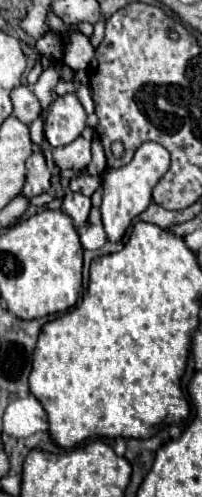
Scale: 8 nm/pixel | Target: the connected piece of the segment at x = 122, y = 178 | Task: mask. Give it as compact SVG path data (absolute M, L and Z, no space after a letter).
M145 142L135 152L133 160L125 168L105 170L103 172L103 204L101 204L101 218L111 242L119 242L133 222L149 204L151 204L151 190L161 180L161 176L169 170L169 152L157 142Z

